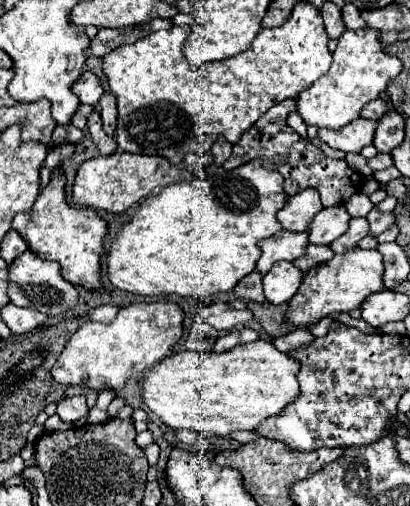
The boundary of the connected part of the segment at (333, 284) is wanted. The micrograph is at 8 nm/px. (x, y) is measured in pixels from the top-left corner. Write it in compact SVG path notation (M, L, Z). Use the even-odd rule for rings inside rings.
M353 247L351 251L345 251L343 255L335 255L325 265L315 265L303 275L303 283L299 287L299 293L289 301L287 309L287 323L307 327L323 317L327 317L333 311L353 311L359 309L359 305L369 297L371 293L383 291L383 257L375 249L361 249Z

